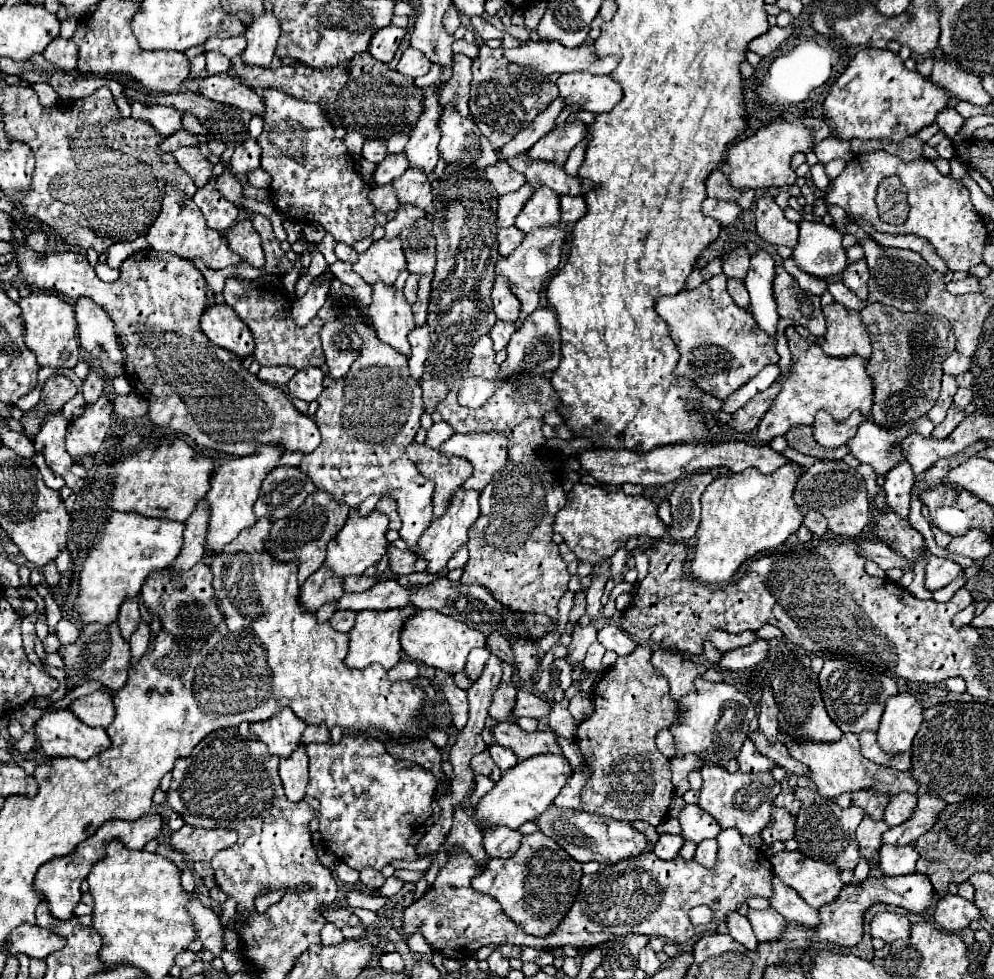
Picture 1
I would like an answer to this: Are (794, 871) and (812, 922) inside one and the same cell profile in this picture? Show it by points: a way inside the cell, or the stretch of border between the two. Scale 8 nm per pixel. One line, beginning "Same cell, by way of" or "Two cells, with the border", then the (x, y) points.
Two cells, with the border (774, 876), (777, 876), (787, 887), (794, 889), (805, 903), (818, 910)

